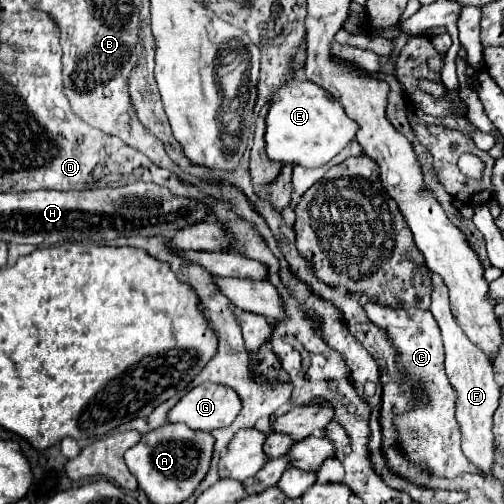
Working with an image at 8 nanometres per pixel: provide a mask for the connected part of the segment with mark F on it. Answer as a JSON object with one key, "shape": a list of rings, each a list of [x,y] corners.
{"shape":[[[432,275],[432,279],[434,279],[434,291],[432,291],[430,311],[442,331],[442,341],[444,341],[444,349],[446,349],[446,361],[444,361],[446,375],[450,379],[450,385],[456,391],[456,421],[458,421],[460,433],[462,433],[462,453],[468,457],[468,461],[480,473],[492,477],[492,465],[494,465],[492,415],[498,407],[500,387],[494,381],[494,371],[492,371],[490,359],[458,327],[458,323],[450,311],[446,283],[440,279],[440,275]]]}

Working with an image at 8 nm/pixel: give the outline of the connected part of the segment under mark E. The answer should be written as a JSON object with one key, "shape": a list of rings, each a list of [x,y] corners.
{"shape":[[[292,79],[280,87],[276,101],[266,115],[266,155],[270,161],[284,165],[302,165],[316,169],[336,157],[356,135],[356,123],[348,119],[344,107],[326,97],[326,91],[308,79]]]}

